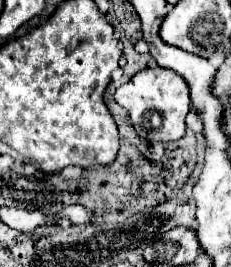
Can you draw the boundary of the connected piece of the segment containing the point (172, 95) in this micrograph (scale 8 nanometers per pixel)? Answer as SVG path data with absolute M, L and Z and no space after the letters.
M159 66L145 68L137 72L127 84L117 88L115 102L129 112L135 130L145 140L171 142L171 140L179 140L185 134L185 116L191 110L189 86L185 84L185 80L181 80L181 76L177 76L177 72L169 72Z

